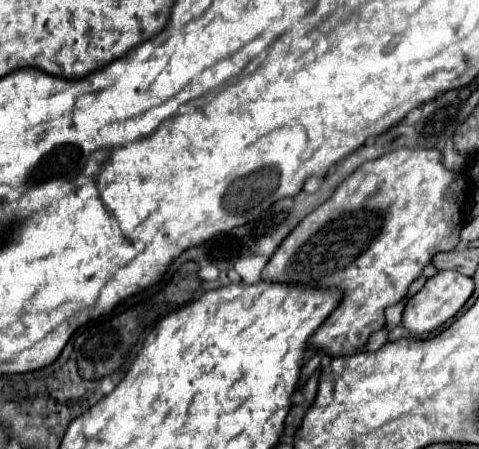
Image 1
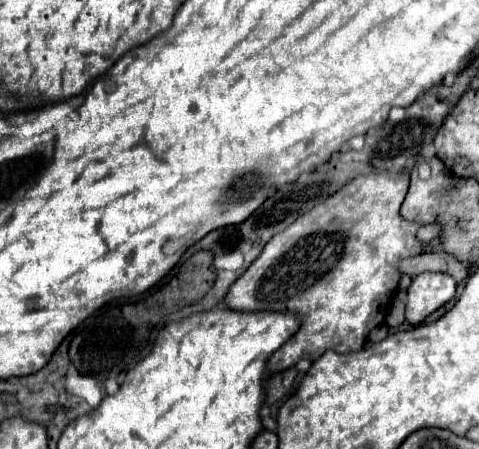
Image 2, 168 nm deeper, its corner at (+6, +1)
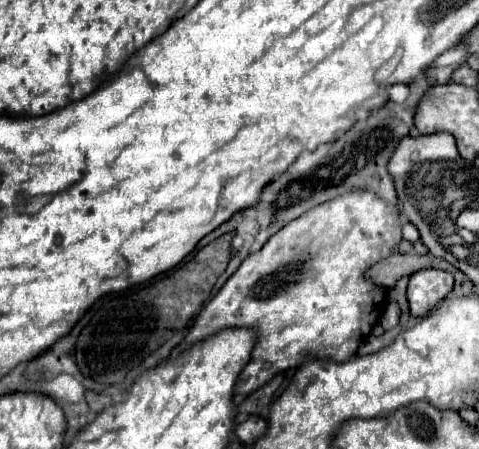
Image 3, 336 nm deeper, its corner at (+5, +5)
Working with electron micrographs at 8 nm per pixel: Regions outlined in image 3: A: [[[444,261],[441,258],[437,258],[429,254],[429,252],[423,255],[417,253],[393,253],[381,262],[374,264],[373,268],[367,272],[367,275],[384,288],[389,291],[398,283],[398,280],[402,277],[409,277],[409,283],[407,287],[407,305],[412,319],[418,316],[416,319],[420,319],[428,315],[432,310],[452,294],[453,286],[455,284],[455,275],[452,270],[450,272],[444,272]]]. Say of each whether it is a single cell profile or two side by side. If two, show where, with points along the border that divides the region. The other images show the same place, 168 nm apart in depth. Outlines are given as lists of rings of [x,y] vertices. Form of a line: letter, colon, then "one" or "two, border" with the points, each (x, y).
A: two, border (442, 267), (418, 269), (408, 276)

